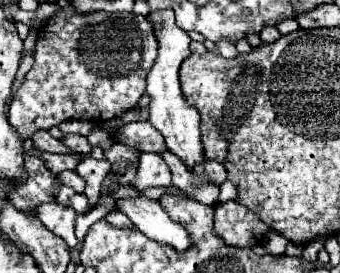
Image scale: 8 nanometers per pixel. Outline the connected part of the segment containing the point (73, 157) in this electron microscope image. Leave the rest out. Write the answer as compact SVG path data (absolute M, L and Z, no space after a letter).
M36 153L34 155L40 155L48 167L50 173L60 173L60 171L74 171L76 165L86 157L86 155L80 155L80 153Z

